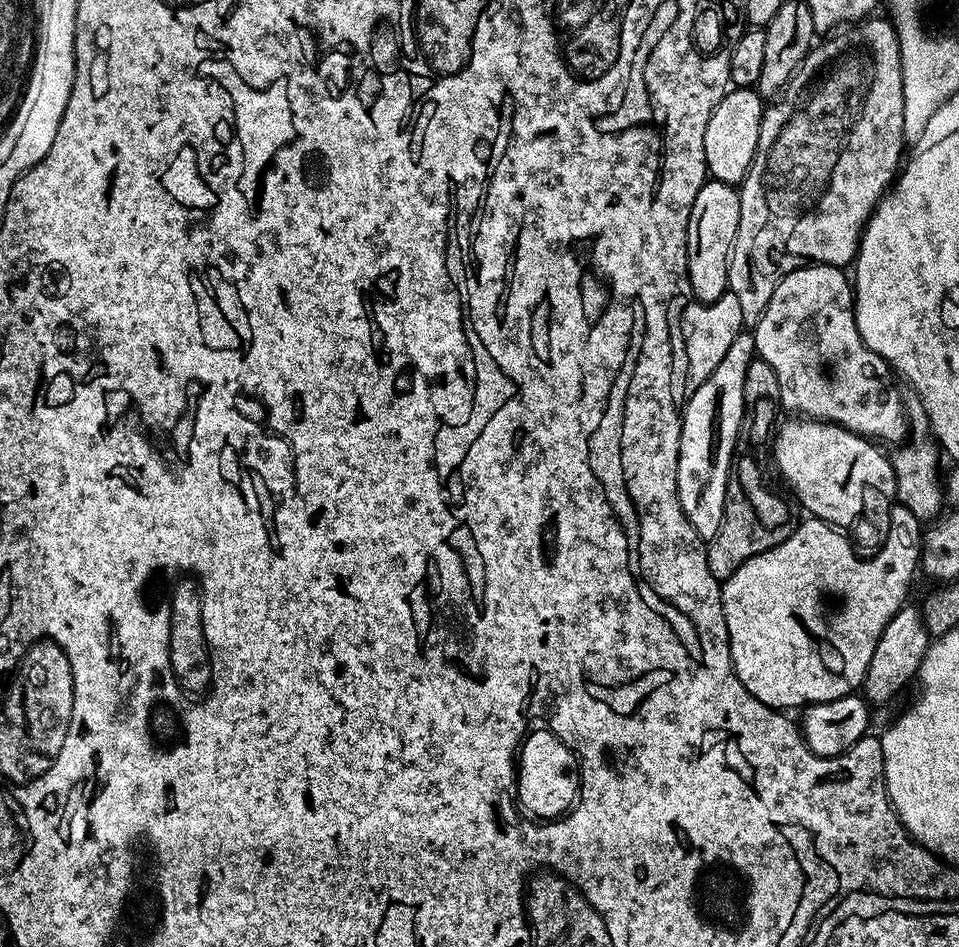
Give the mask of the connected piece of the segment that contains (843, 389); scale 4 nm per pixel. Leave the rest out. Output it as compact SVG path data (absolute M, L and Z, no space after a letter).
M808 262L781 277L766 303L765 312L754 325L756 356L770 362L770 370L778 374L778 404L783 411L785 408L788 414L799 414L810 420L837 424L859 436L881 436L886 443L896 446L910 432L906 404L903 399L900 401L900 392L896 389L897 381L889 364L870 351L858 334L854 288L849 277L847 280L844 275L845 269Z

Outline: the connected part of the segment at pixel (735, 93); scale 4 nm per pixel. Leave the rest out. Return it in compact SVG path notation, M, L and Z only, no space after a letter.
M733 87L724 93L718 106L714 106L714 114L710 114L710 122L706 122L706 134L702 138L706 150L708 176L711 179L733 186L744 183L754 162L754 154L758 150L758 134L765 107L765 101L755 87Z

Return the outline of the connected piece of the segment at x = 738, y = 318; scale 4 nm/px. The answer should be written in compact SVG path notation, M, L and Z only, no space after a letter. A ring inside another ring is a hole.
M730 291L724 292L714 303L703 304L697 300L690 300L686 303L688 304L678 314L680 317L679 334L683 340L683 349L686 351L686 362L682 365L681 372L677 374L674 390L670 390L666 394L666 402L672 408L676 421L683 419L683 406L692 397L694 390L722 362L731 343L734 342L734 338L745 327L739 299Z

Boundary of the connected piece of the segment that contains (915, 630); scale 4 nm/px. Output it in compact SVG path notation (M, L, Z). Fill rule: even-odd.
M905 606L892 615L878 638L878 646L874 646L874 658L870 658L870 666L864 675L862 692L869 705L890 703L907 686L908 680L917 679L929 643L928 631L924 629L921 613L917 609L915 612L911 606Z

